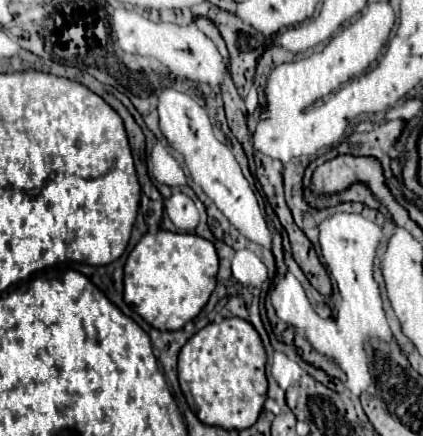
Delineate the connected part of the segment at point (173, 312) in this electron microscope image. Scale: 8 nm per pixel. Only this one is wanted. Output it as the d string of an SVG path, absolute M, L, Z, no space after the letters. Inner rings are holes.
M157 231L145 233L133 247L125 263L125 293L123 299L155 329L177 331L183 329L209 301L215 289L217 253L211 241L191 233Z

